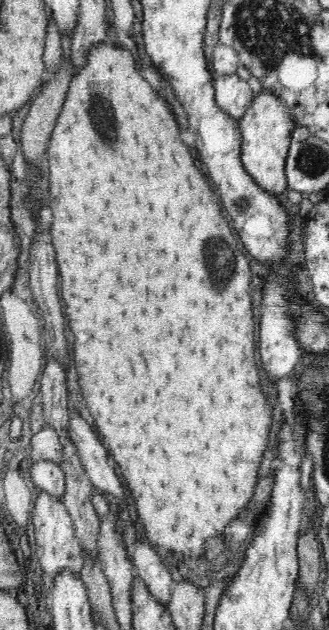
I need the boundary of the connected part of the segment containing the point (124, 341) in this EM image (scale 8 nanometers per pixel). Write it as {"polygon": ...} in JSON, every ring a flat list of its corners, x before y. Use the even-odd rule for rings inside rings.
{"polygon":[[99,42,95,44,89,52,87,52,87,64,77,72,72,74,70,88,67,92,67,97,61,112,55,121,55,126,48,142,47,153,47,174,49,177,49,195,51,195,51,204,49,207,53,210,53,222,51,223,52,228,50,231,51,239,53,244,57,248,57,264,59,264,59,274,63,276,61,278,61,292,63,292,63,300,65,300,65,306,67,306,67,318,69,318,69,324,71,324,71,332,75,336,75,368,77,368,77,376,79,376,79,386,83,390,83,398,87,402,87,408,91,412,91,416,95,418,95,426,101,434,101,440,103,440,103,446,111,452,113,460,119,464,119,470,125,478,125,484,127,488,131,490,131,496,135,500,135,506,137,506,138,519,145,524,142,528,145,528,145,534,151,542,151,546,161,546,163,550,167,552,173,552,173,554,183,554,183,556,189,556,189,558,205,558,205,540,211,540,211,538,221,538,225,536,225,528,229,526,229,523,233,518,237,519,239,514,243,512,245,507,249,504,249,500,253,500,253,492,257,488,257,478,259,478,259,466,261,466,261,458,263,454,269,449,269,440,271,440,271,424,273,424,273,408,269,406,267,398,265,398,265,392,263,392,263,384,261,384,261,376,259,376,259,366,255,362,255,352,257,352,257,342,255,342,255,322,253,322,253,304,251,304,251,296,249,296,249,290,251,290,251,268,249,267,249,261,243,254,243,246,239,244,237,246,237,238,233,236,229,224,225,222,225,218,221,216,221,206,219,206,219,198,213,194,213,190,209,188,209,184,205,182,205,176,195,168,193,164,193,158,187,154,189,148,183,144,183,142,175,142,179,140,179,130,177,130,177,122,169,116,167,112,168,108,165,103,153,93,152,87,149,82,145,81,141,76,141,73,137,71,135,67,135,58,131,55,131,52,117,46,112,42,107,44,105,42],[195,530,197,534,189,538,187,532]]}

